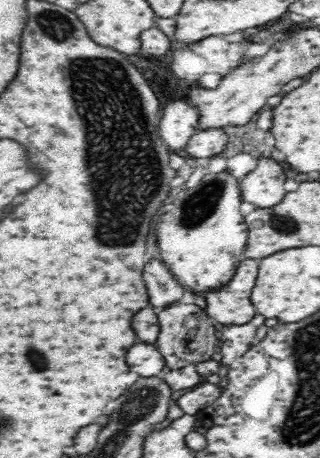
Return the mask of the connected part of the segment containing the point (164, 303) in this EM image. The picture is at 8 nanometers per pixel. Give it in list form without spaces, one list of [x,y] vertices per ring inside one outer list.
[[[158,256],[144,264],[144,282],[152,306],[167,307],[180,301],[187,293],[186,287],[176,279],[176,275],[172,275],[172,269]]]

